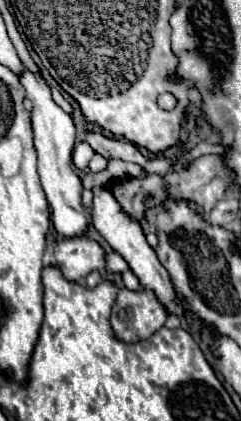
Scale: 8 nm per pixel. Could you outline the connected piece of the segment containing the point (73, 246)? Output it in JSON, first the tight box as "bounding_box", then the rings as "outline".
{"bounding_box":[54,238,104,282],"outline":[[[68,238],[54,246],[56,266],[70,282],[82,282],[90,272],[104,268],[104,248],[92,238]]]}

